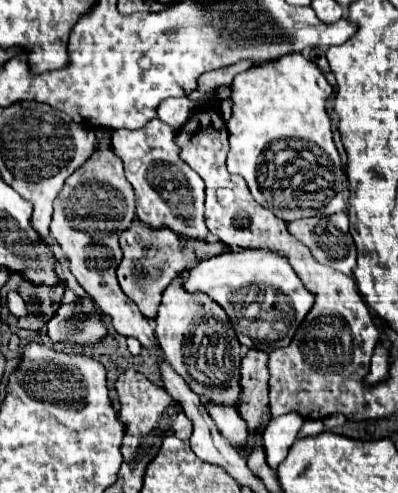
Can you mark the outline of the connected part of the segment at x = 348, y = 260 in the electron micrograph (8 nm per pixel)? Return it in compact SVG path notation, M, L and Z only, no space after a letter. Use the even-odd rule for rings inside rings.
M347 215L297 219L287 227L291 235L311 249L319 263L327 263L337 271L351 275L355 269L355 245L349 233Z

